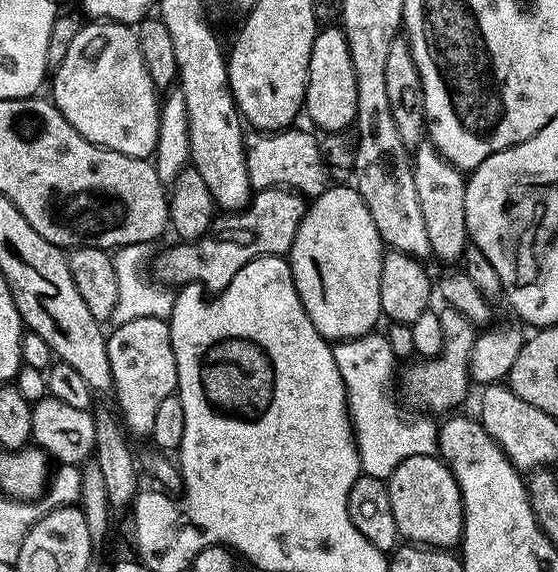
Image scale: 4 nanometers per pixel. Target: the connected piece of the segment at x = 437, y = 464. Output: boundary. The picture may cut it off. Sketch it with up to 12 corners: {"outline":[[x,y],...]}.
{"outline":[[440,457],[403,460],[387,485],[406,543],[453,548],[461,489]]}

